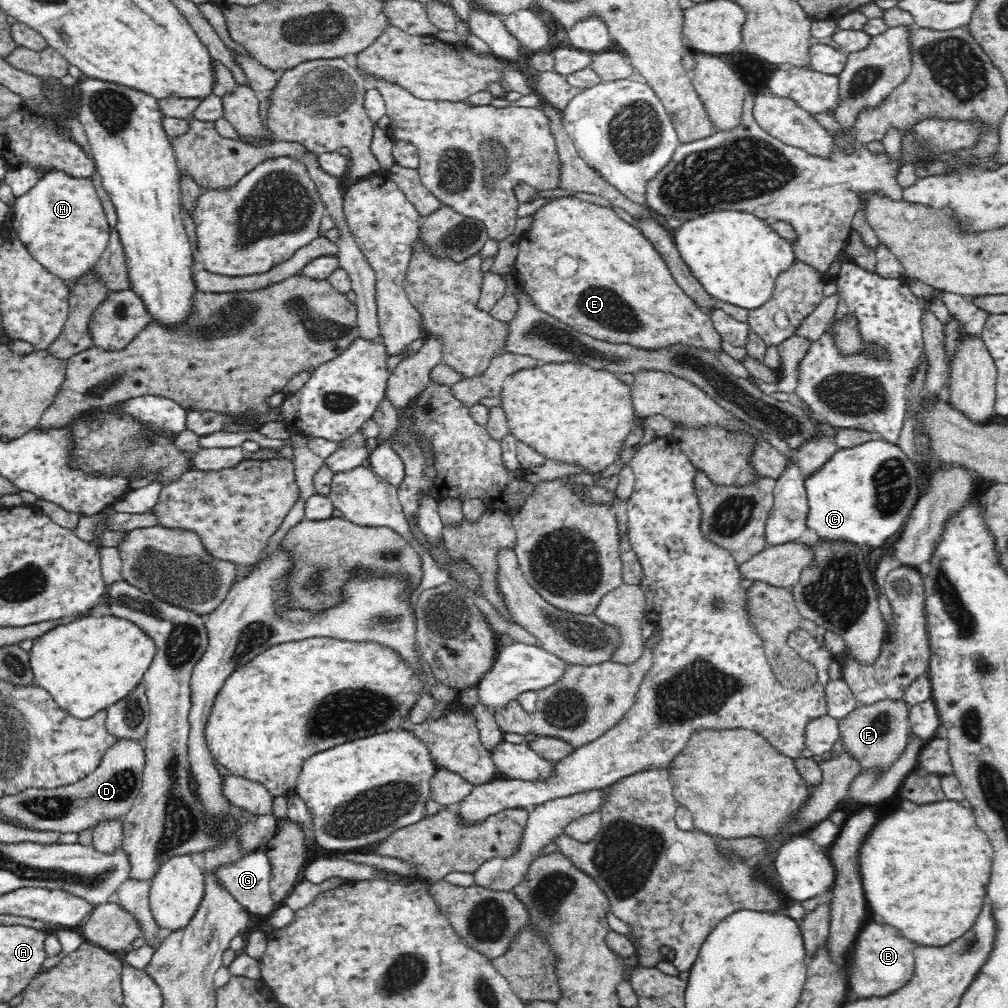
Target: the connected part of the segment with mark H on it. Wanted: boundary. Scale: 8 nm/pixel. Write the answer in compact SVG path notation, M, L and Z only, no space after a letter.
M62 171L44 172L26 194L15 198L12 226L34 260L63 280L74 280L76 276L92 268L106 250L114 230L106 219L91 177L74 178Z

